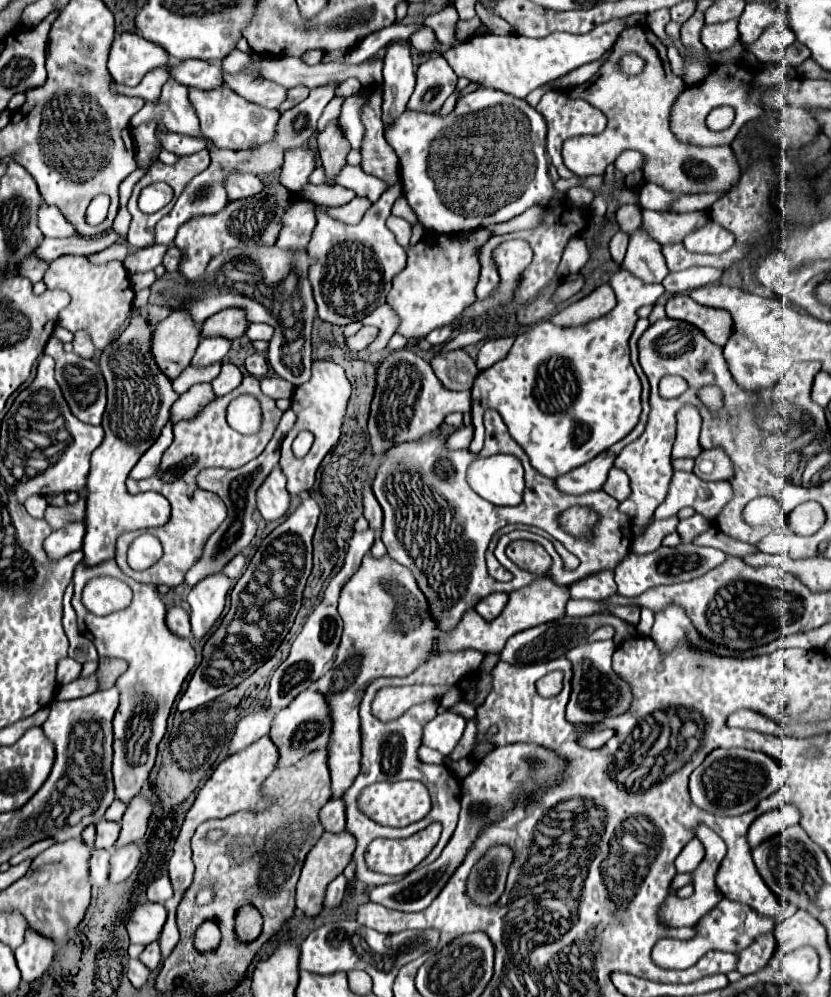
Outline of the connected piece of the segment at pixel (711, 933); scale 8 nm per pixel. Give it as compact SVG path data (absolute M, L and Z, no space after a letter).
M722 899L718 903L718 907L714 907L714 911L706 913L700 921L696 924L697 934L690 939L690 941L666 941L660 939L654 945L652 951L652 961L662 967L662 969L688 969L692 967L704 953L708 951L730 951L730 953L738 953L740 949L748 947L756 935L774 931L774 921L756 915L748 905L730 901L730 899Z

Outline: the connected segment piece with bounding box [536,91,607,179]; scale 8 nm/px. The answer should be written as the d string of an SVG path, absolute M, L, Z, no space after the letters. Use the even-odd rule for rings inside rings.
M548 91L542 101L538 103L538 113L544 115L546 123L548 123L548 145L546 145L546 151L550 155L550 161L552 165L558 169L560 177L562 179L570 179L574 177L564 165L562 165L562 157L560 157L560 147L566 139L574 137L574 135L596 135L604 131L607 125L607 118L602 115L602 111L598 111L596 107L592 107L590 103L582 101L582 99L570 99L566 97L564 93L560 91Z

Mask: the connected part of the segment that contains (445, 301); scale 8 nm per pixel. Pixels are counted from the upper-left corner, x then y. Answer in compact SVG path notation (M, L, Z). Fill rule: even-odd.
M484 227L462 239L426 231L416 245L408 247L408 263L398 275L394 275L392 289L386 297L388 305L400 317L400 335L408 339L422 339L432 329L438 329L460 317L460 313L476 301L474 289L480 275L478 251L490 237L492 231Z

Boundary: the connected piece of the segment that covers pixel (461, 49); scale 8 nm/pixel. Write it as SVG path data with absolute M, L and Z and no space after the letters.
M612 19L594 27L586 35L572 33L552 33L542 39L528 39L522 35L506 35L498 37L492 33L474 35L472 39L454 45L442 57L446 57L448 65L454 69L458 77L466 77L470 83L478 83L480 87L490 87L514 97L526 97L532 89L550 83L568 71L578 69L584 63L600 59L624 31L620 19Z

